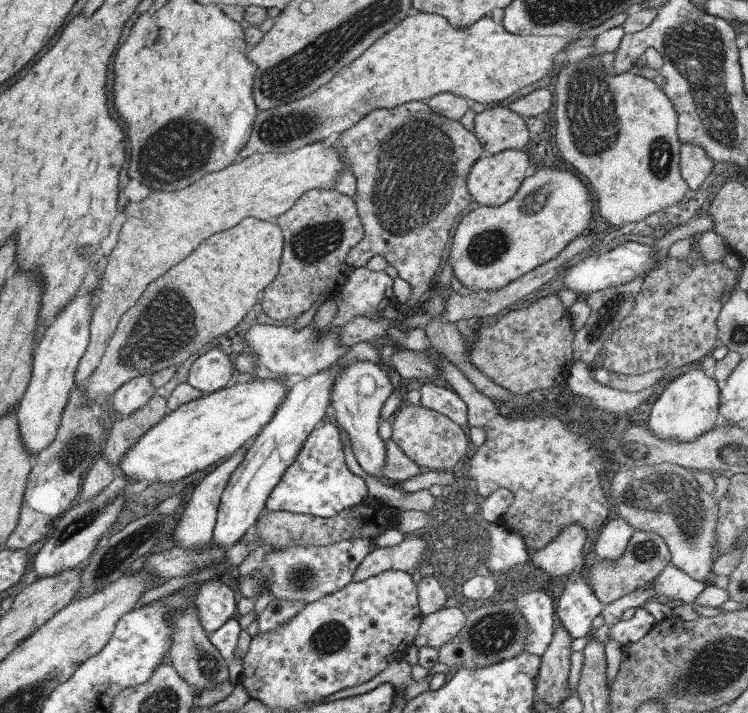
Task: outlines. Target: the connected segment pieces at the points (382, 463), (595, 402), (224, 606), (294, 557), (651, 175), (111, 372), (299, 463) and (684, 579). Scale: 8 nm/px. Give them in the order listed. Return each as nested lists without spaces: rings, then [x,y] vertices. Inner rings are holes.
[[[355,361],[355,364],[339,373],[330,398],[330,405],[336,413],[338,425],[350,436],[351,448],[358,464],[366,474],[383,482],[384,478],[380,477],[383,476],[387,464],[387,449],[385,441],[378,433],[379,417],[386,400],[393,392],[393,388],[386,367],[369,361]]]
[[[576,361],[569,369],[566,382],[572,394],[602,411],[625,415],[645,403],[655,391],[653,386],[638,393],[612,389],[596,382],[590,370],[590,366]]]
[[[220,577],[203,582],[196,604],[200,625],[207,634],[214,633],[238,612],[234,592],[223,584]]]
[[[353,539],[324,547],[291,547],[267,549],[261,570],[241,578],[241,592],[247,598],[261,595],[260,579],[268,579],[268,588],[274,599],[303,601],[306,604],[321,600],[324,596],[339,592],[352,582],[356,568],[374,550],[374,542]]]
[[[590,55],[588,59],[582,60],[575,64],[565,62],[556,70],[556,82],[554,89],[556,91],[556,142],[558,150],[562,154],[562,158],[569,162],[588,182],[592,182],[594,192],[598,196],[598,212],[602,218],[609,222],[614,229],[621,228],[625,224],[634,224],[645,221],[646,218],[653,214],[658,214],[662,210],[674,210],[678,202],[682,201],[686,192],[688,192],[688,184],[680,175],[680,156],[679,147],[681,146],[677,136],[677,113],[666,97],[666,94],[652,80],[646,79],[644,76],[634,73],[623,73],[620,75],[612,75],[608,67],[603,68],[599,57]]]
[[[255,217],[243,219],[237,226],[220,232],[206,240],[186,260],[176,264],[163,276],[155,279],[140,299],[121,317],[118,329],[107,350],[93,371],[92,380],[86,382],[83,396],[94,404],[100,394],[114,395],[125,383],[141,375],[176,367],[191,356],[206,353],[213,338],[240,330],[244,317],[260,302],[260,295],[279,274],[284,249],[284,236],[278,224]]]
[[[331,423],[322,424],[310,434],[281,482],[268,496],[266,511],[287,511],[326,519],[368,500],[365,481],[352,474],[345,464],[340,435],[339,428]]]
[[[671,565],[657,577],[656,596],[662,596],[662,600],[680,600],[691,604],[696,598],[697,590],[698,586],[686,572]]]

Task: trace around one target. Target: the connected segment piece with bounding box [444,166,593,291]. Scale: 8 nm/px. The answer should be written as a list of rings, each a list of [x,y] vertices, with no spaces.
[[[535,166],[510,201],[498,207],[480,205],[462,218],[462,222],[454,232],[452,244],[447,248],[444,262],[450,262],[454,276],[469,289],[498,290],[513,280],[520,279],[541,264],[556,259],[576,238],[589,230],[592,216],[590,190],[576,174],[556,167],[544,168],[538,172]]]

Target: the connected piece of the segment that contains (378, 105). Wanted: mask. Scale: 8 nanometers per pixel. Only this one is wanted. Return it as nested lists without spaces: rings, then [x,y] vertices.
[[[419,13],[402,20],[382,40],[378,40],[355,62],[348,64],[328,84],[305,98],[273,110],[258,112],[258,118],[245,148],[237,160],[257,153],[276,153],[303,148],[315,141],[324,141],[336,132],[353,128],[364,116],[377,109],[394,109],[408,102],[424,101],[439,93],[451,93],[481,104],[494,104],[518,94],[520,90],[536,84],[554,69],[554,56],[564,51],[575,40],[572,37],[543,35],[514,35],[497,24],[490,15],[480,18],[468,27],[454,27],[437,13]]]

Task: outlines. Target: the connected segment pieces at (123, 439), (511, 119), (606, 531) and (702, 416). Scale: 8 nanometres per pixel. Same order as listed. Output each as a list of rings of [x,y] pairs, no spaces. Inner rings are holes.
[[[154,394],[143,408],[109,427],[108,438],[102,450],[108,463],[116,467],[137,440],[170,412],[167,399]]]
[[[494,106],[477,114],[475,136],[491,155],[509,150],[524,150],[532,143],[525,118],[506,106]]]
[[[618,516],[608,519],[596,540],[596,554],[599,561],[620,559],[628,545],[627,541],[634,532],[635,529],[626,520]]]
[[[701,365],[684,368],[684,374],[676,376],[654,402],[649,410],[648,427],[659,439],[679,439],[694,441],[703,433],[710,431],[720,413],[720,385],[704,372]]]

